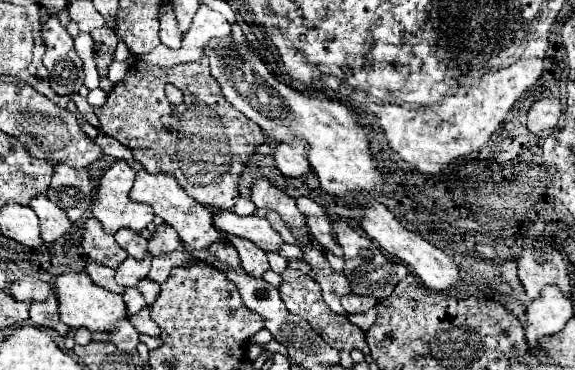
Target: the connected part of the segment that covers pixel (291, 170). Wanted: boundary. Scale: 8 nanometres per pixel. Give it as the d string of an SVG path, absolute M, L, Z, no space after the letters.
M294 138L294 142L278 142L270 156L274 158L274 166L288 178L298 178L310 170L306 142L302 138Z

